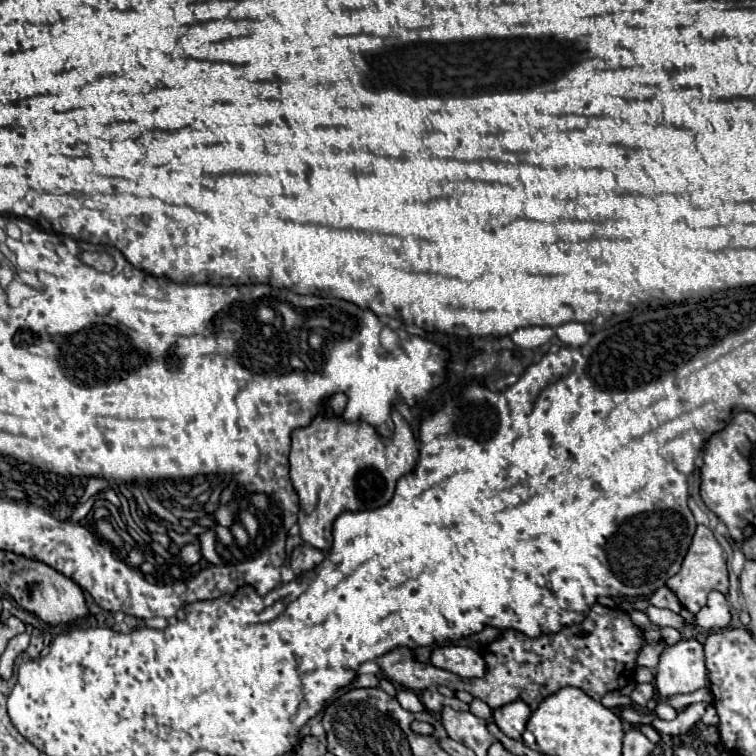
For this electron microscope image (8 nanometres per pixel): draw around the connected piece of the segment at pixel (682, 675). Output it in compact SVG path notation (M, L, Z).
M679 641L663 651L655 673L655 689L663 699L693 693L705 685L707 669L699 641Z

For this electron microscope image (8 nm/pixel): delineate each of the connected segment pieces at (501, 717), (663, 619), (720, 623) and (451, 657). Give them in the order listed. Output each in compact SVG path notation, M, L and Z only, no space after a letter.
M513 701L495 709L493 721L507 737L521 739L521 733L525 731L529 715L531 715L531 709L523 701Z
M649 605L647 607L647 615L659 627L675 627L675 629L681 629L683 627L683 617L677 615L677 613L673 613L673 611L669 611L669 609L660 609Z
M713 591L709 595L707 605L695 615L695 619L697 619L697 625L703 627L703 629L707 629L707 631L729 627L731 609L729 609L729 603L727 603L725 595Z
M459 645L437 647L431 653L431 665L451 671L451 673L457 673L459 677L465 677L465 679L485 675L483 657L477 651L473 651L469 647L459 647Z

